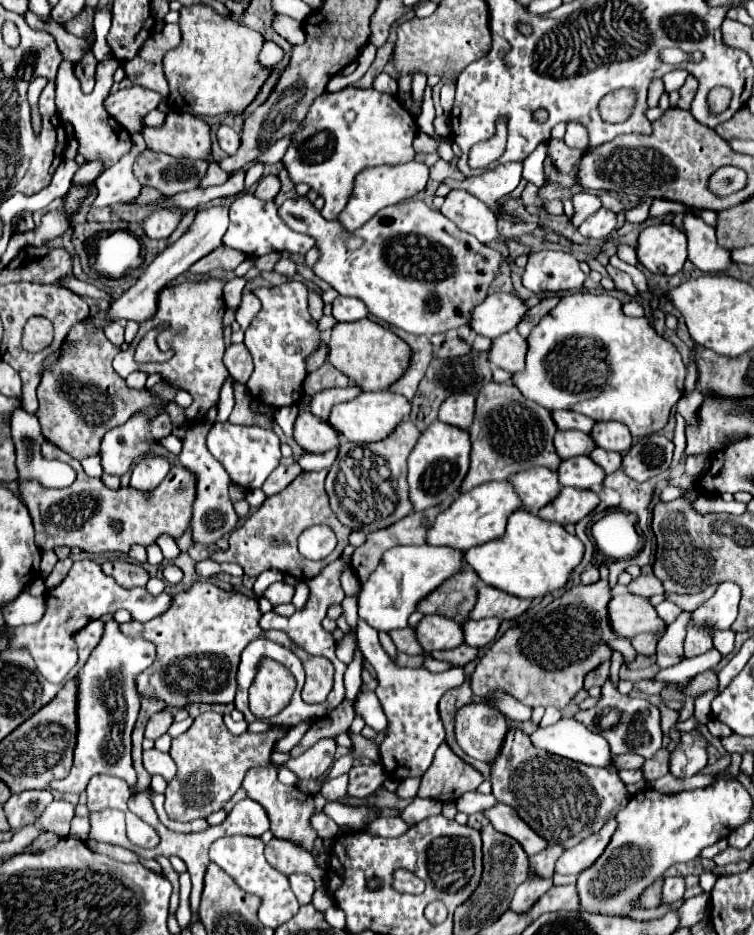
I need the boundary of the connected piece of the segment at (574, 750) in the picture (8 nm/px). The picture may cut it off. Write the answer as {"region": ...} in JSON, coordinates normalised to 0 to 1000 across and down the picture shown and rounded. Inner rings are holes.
{"region":[[[763,757],[759,764],[749,764],[749,760],[743,772],[727,776],[727,779],[714,779],[703,789],[706,796],[711,796],[711,800],[721,800],[724,804],[748,809],[753,813],[764,813],[780,819],[798,819],[798,821],[809,821],[814,824],[814,806],[809,804],[809,796],[801,787],[796,787],[793,783],[777,779],[772,772],[761,770],[760,766],[768,757]]]}

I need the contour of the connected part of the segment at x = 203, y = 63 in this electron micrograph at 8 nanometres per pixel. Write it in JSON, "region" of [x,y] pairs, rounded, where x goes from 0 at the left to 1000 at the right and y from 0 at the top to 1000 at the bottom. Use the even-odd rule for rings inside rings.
{"region":[[[265,4],[239,11],[239,32],[239,49],[218,60],[218,79],[225,90],[220,103],[223,116],[257,124],[324,120],[361,77],[361,71],[350,71],[342,64],[350,39],[305,19],[294,19],[284,9]]]}

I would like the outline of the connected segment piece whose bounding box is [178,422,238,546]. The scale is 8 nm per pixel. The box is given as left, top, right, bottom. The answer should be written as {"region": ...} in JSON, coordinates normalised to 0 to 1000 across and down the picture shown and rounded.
{"region":[[[260,451],[249,458],[249,466],[241,471],[244,479],[236,488],[236,496],[252,503],[260,511],[260,535],[257,535],[257,545],[255,545],[255,578],[263,582],[284,582],[294,573],[305,571],[316,558],[316,552],[308,543],[305,530],[302,530],[302,520],[305,520],[305,509],[302,505],[292,498],[292,495],[279,488],[273,479],[273,464],[276,464],[279,453],[276,451]]]}

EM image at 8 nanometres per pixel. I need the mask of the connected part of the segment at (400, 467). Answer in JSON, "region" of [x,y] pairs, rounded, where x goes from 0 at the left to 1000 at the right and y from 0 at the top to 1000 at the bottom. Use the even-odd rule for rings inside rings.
{"region":[[[536,451],[531,453],[531,458],[525,458],[525,462],[520,462],[520,466],[515,466],[515,471],[507,473],[496,473],[488,475],[491,483],[499,488],[507,488],[515,496],[515,501],[520,503],[520,518],[523,524],[528,528],[528,541],[525,545],[517,550],[515,558],[507,558],[507,565],[528,558],[531,554],[541,552],[546,548],[546,537],[541,533],[541,513],[538,513],[538,492],[554,471],[557,462],[552,462],[552,456],[546,451]]]}

